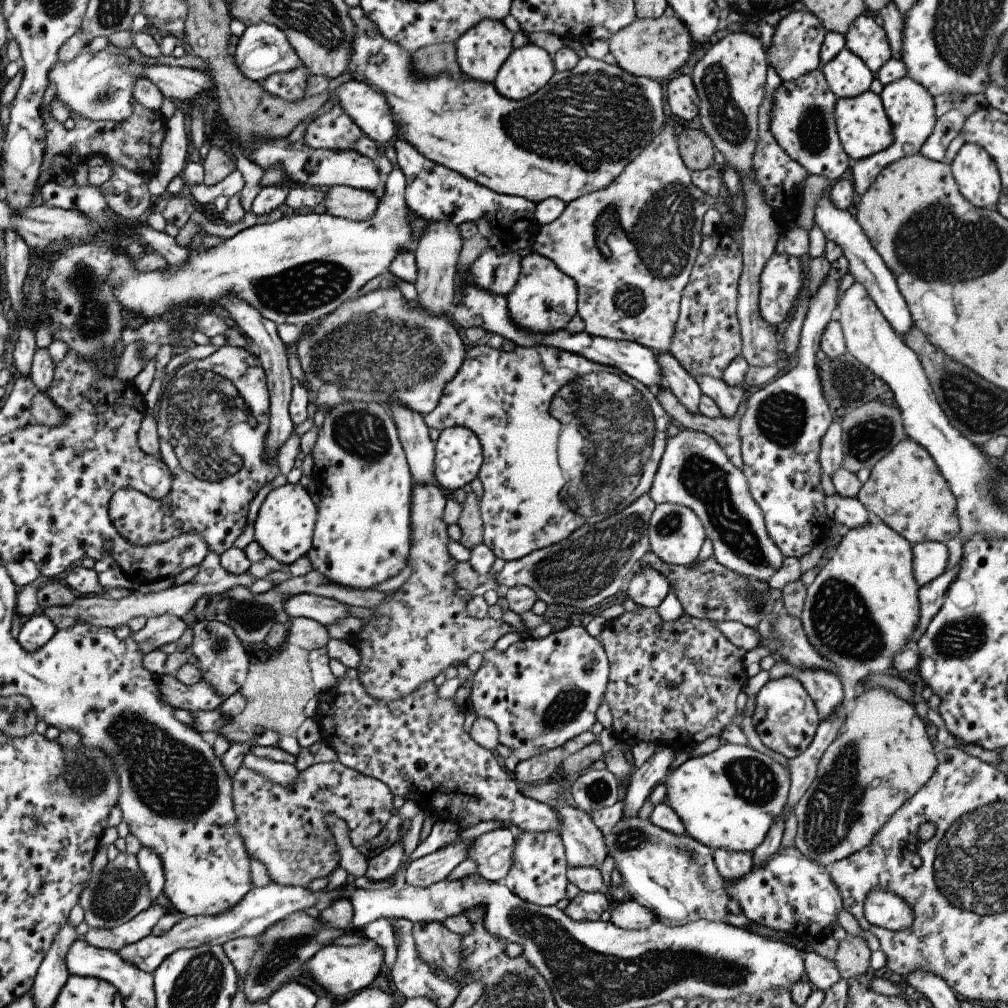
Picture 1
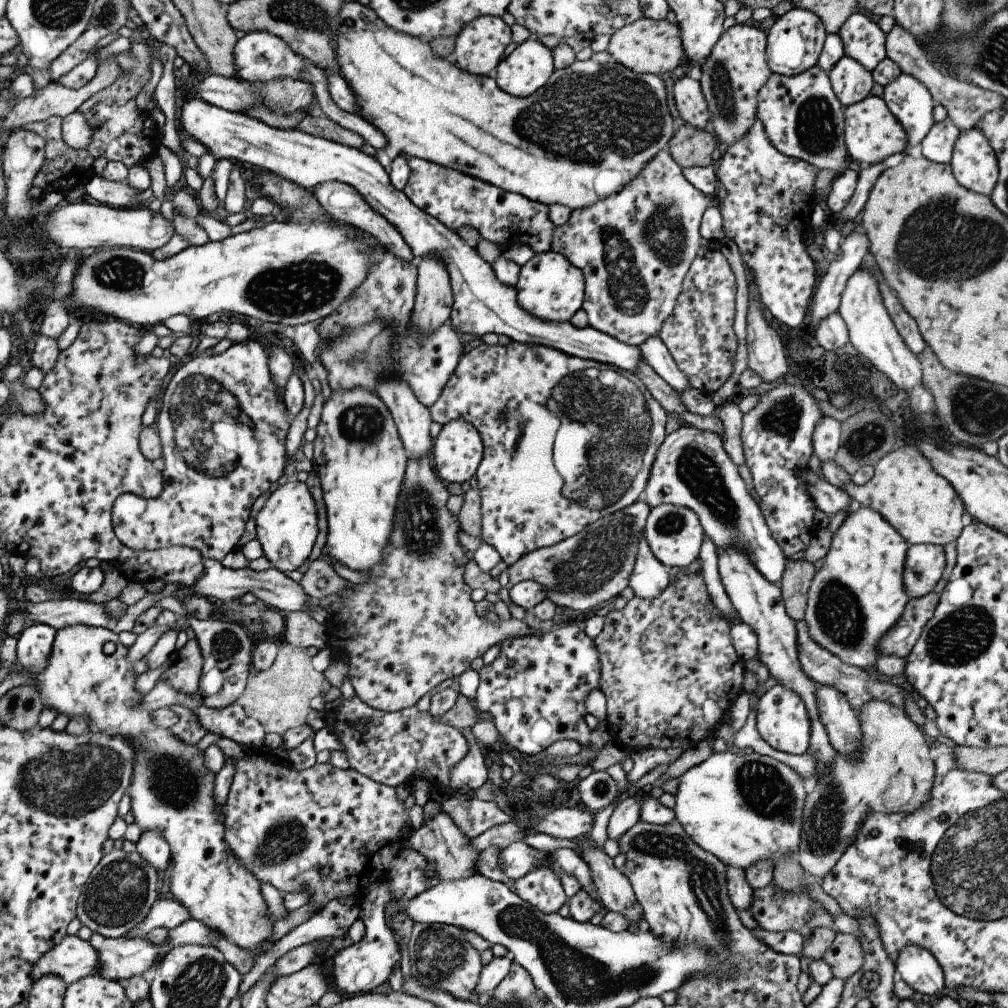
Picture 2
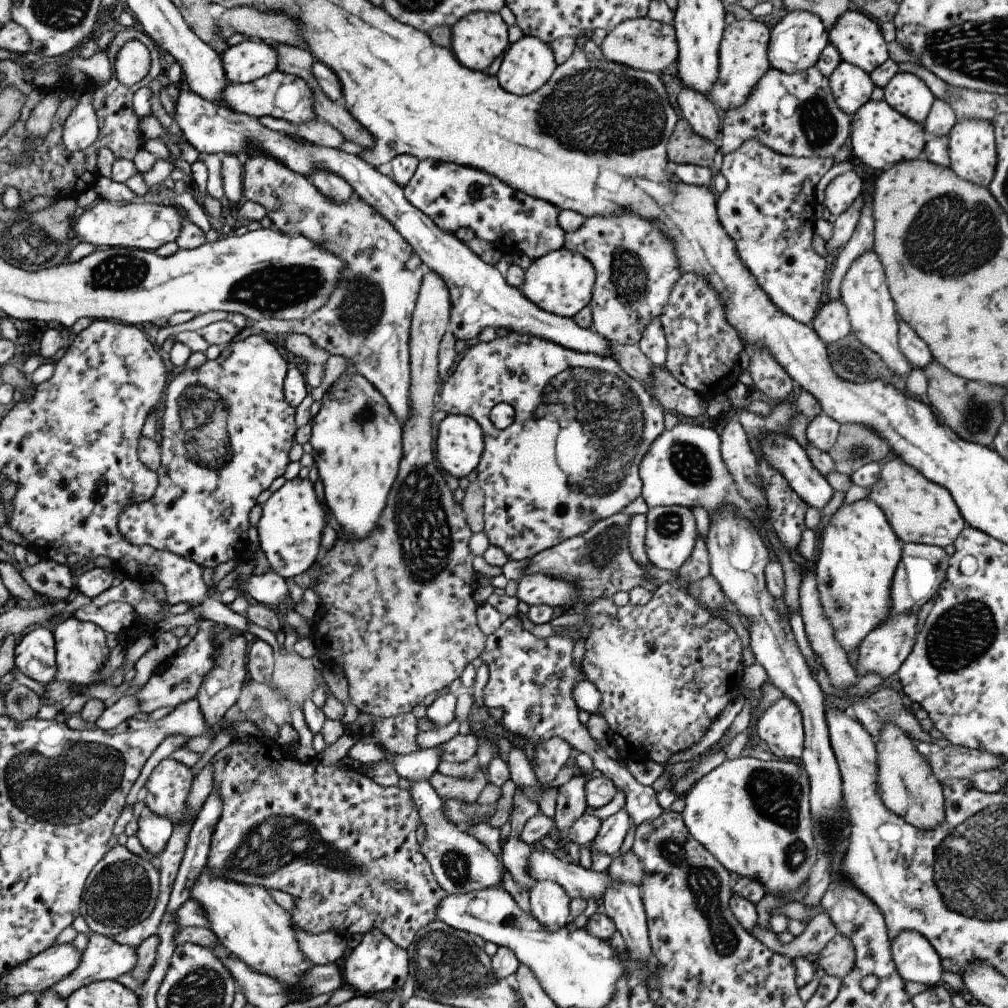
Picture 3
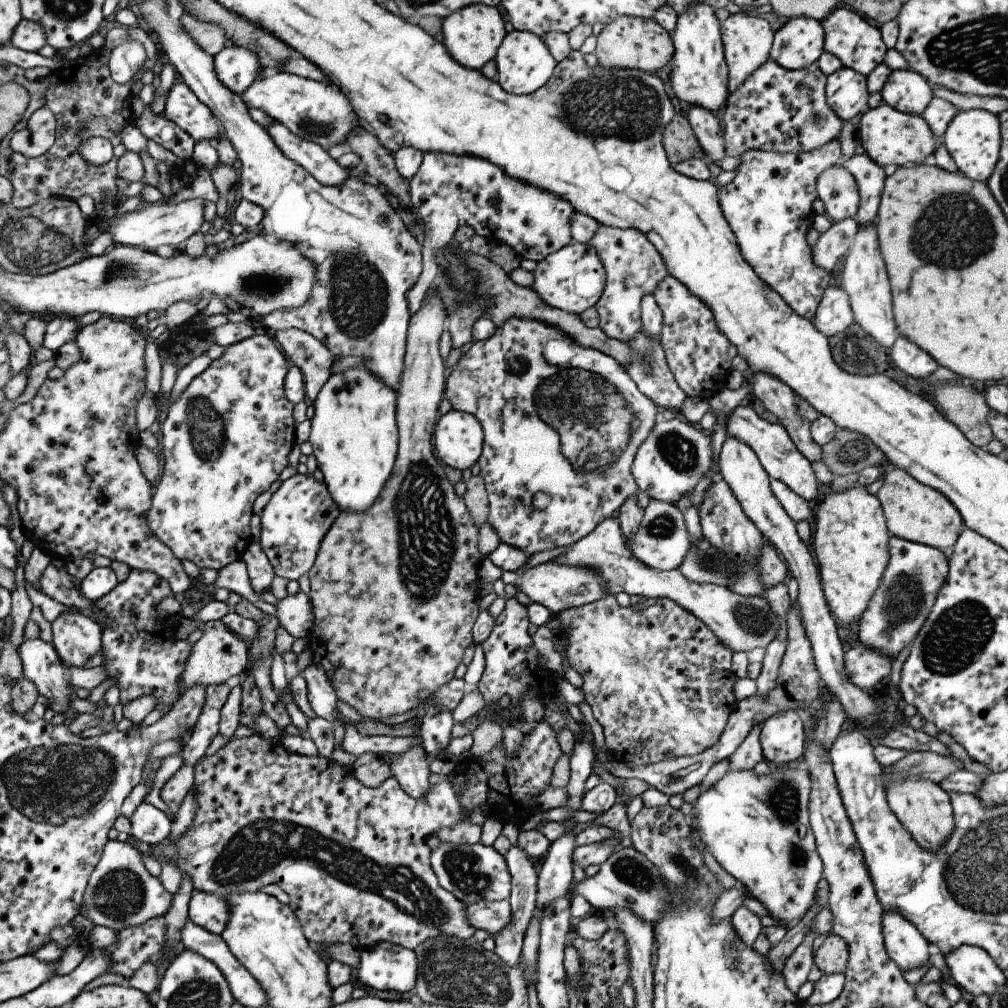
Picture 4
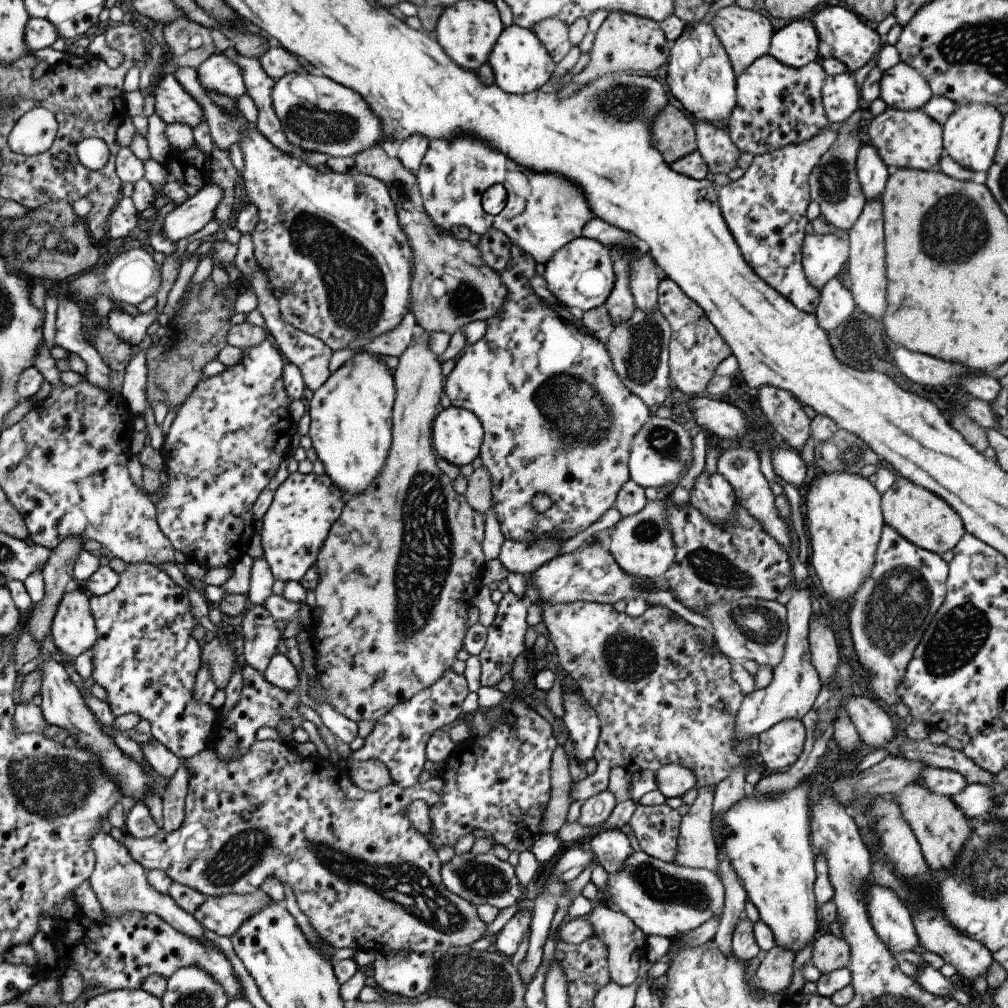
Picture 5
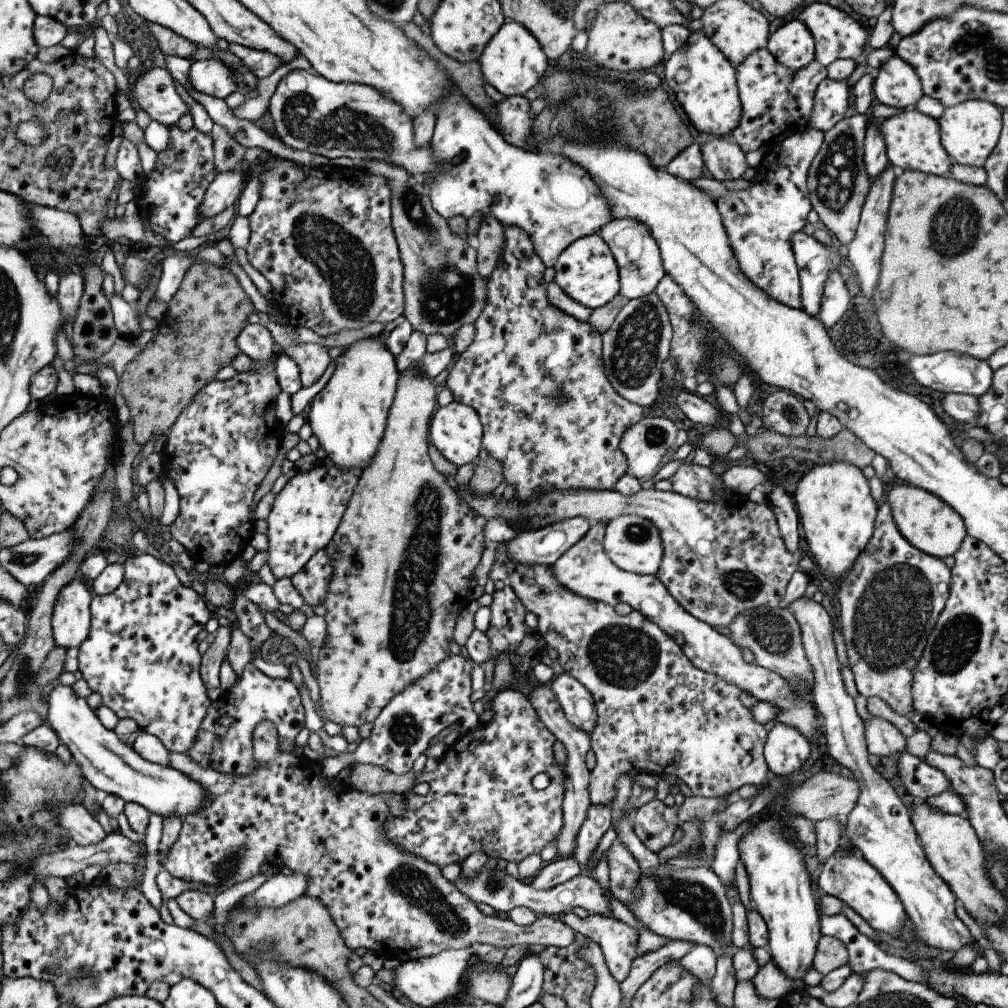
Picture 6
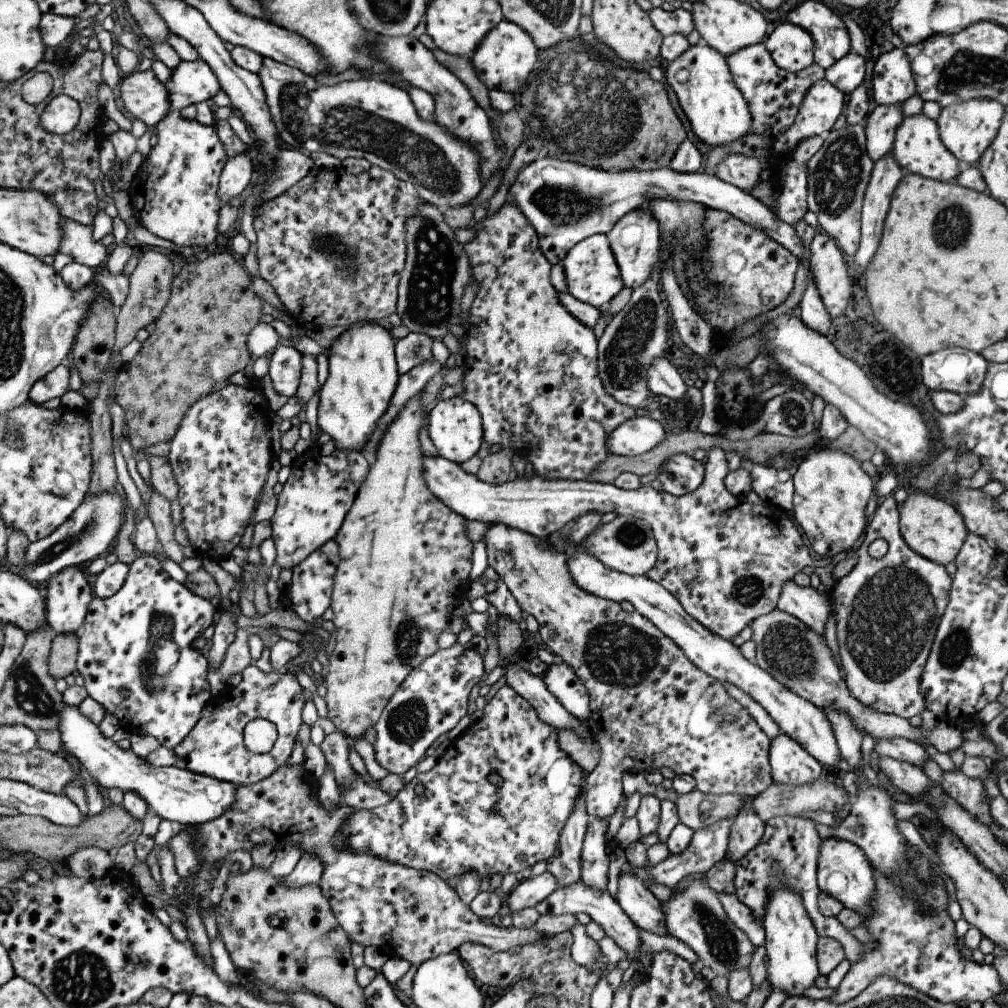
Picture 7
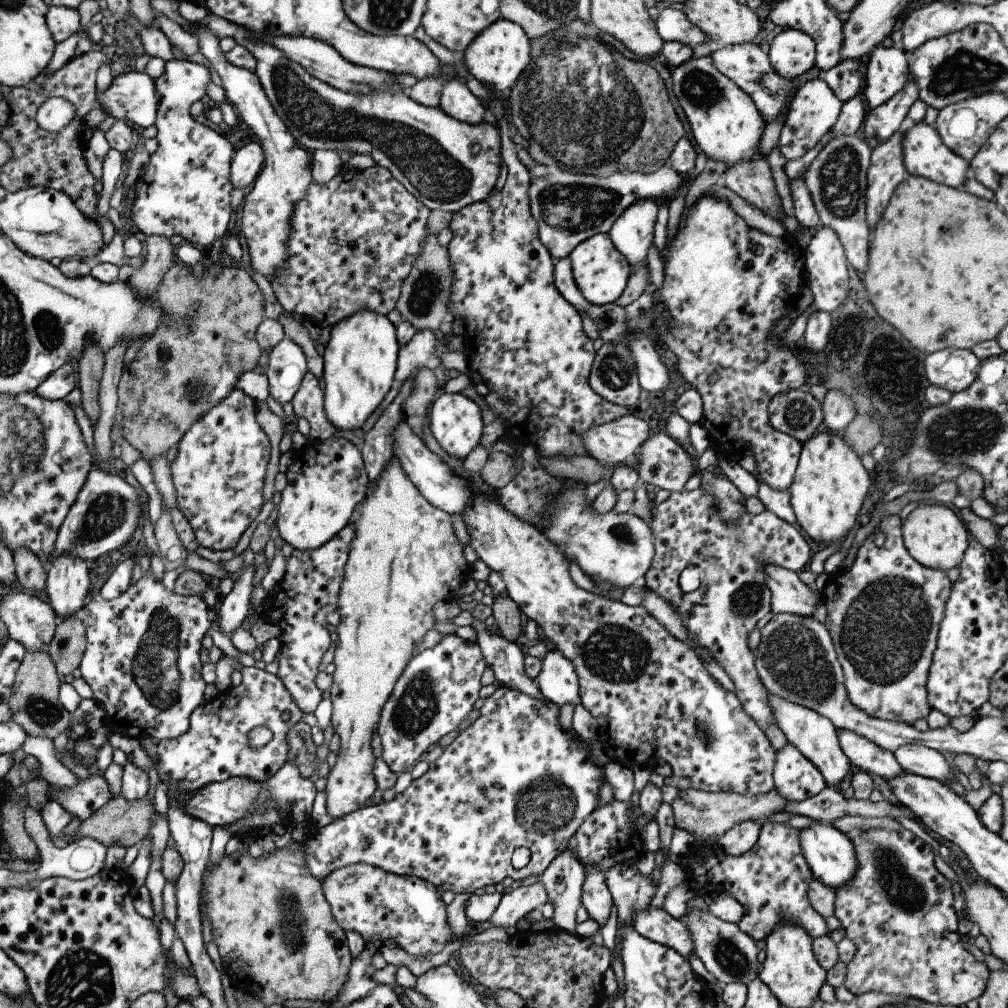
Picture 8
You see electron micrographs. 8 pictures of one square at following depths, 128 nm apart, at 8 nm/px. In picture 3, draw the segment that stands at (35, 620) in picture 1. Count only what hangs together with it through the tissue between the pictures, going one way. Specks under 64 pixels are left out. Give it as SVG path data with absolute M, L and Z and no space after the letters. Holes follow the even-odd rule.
M34 627L23 634L14 652L15 666L22 674L41 685L50 684L56 676L55 641L52 631Z

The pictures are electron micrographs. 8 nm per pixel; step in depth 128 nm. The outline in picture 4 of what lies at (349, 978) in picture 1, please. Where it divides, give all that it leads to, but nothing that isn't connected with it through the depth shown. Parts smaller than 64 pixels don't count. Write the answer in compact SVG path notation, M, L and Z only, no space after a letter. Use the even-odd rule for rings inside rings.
M378 943L360 951L358 982L374 990L396 990L406 994L415 987L419 964L414 950Z

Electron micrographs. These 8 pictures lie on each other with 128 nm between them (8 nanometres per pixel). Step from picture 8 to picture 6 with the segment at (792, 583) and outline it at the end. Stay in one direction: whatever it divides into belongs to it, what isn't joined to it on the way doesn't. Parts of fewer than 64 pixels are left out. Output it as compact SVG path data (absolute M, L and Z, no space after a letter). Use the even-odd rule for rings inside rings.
M800 597L792 602L790 609L801 628L803 647L809 663L813 666L815 683L812 703L821 716L825 749L842 767L852 771L859 784L859 797L853 811L843 823L844 838L848 838L854 848L864 857L894 889L902 901L907 917L915 924L917 939L924 944L939 948L950 956L966 944L974 945L983 956L984 949L970 935L968 927L954 912L956 898L950 887L932 868L926 858L923 846L918 841L915 826L902 799L894 788L870 763L865 739L865 722L860 718L852 696L848 694L840 673L841 664L836 658L833 623L822 603L808 597Z

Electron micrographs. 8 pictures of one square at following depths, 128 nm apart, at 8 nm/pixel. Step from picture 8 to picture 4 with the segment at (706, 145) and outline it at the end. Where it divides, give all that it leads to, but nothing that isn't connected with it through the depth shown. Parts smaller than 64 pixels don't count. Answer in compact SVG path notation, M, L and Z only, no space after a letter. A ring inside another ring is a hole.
M707 3L693 5L678 16L676 28L671 34L675 48L670 72L672 92L691 107L702 107L714 114L720 114L730 96L729 70L724 54L720 21Z

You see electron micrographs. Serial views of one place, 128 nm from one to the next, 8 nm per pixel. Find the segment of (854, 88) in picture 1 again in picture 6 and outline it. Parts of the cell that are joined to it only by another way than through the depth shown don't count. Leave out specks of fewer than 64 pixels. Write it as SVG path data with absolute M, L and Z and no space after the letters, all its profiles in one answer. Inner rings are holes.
M826 77L816 89L808 128L826 132L836 126L848 110L848 98L850 88L846 81Z

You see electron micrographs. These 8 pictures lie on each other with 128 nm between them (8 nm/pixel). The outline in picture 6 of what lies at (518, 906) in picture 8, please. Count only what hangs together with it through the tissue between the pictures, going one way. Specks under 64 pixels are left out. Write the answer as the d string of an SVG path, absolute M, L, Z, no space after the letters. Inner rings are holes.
M572 856L569 859L561 858L543 865L539 874L528 881L535 889L548 890L580 874L580 865Z

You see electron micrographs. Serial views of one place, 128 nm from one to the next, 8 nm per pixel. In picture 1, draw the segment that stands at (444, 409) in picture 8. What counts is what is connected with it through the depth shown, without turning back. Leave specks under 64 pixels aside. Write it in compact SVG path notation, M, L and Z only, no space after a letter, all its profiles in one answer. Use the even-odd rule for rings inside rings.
M453 426L441 431L435 441L435 474L434 480L446 490L458 490L470 484L479 476L479 470L483 463L483 450L480 439L473 430L463 426Z

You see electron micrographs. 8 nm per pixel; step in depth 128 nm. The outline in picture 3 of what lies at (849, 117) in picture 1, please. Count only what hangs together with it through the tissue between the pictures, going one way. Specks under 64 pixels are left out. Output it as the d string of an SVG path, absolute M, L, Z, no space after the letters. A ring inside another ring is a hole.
M868 101L853 114L851 136L848 142L852 159L872 170L883 170L890 164L909 161L924 156L927 134L923 124L906 118L886 101Z

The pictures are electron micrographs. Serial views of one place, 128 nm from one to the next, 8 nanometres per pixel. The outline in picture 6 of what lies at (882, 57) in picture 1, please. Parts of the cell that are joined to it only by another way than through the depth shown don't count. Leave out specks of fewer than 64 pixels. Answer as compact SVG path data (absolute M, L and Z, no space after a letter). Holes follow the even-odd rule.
M812 3L803 8L797 19L802 21L815 40L815 59L827 67L838 59L856 60L862 57L863 46L868 43L870 28L860 25L844 11L825 3Z

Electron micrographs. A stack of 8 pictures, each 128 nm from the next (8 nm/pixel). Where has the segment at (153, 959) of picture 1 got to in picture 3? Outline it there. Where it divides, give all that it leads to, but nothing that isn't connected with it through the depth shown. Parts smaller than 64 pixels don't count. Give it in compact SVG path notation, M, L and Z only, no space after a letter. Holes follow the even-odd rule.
M99 933L93 934L89 938L89 942L86 951L82 955L82 960L80 960L80 966L66 978L62 978L58 984L51 986L52 990L60 996L60 998L68 998L72 995L78 988L82 986L88 986L92 982L97 981L114 981L124 974L131 974L138 962L138 952L136 952L136 947L127 946L124 944L118 944L116 940L111 937L106 937L100 935Z

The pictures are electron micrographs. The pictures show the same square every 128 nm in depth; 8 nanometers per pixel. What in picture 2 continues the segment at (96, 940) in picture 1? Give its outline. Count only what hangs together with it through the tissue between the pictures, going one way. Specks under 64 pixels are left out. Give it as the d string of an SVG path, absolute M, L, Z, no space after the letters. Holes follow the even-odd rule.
M158 898L152 908L150 908L150 912L146 914L146 918L140 924L134 926L133 930L126 932L124 937L128 937L129 939L143 937L157 927L174 930L184 920L191 920L191 917L188 914L188 910L178 900L173 898Z

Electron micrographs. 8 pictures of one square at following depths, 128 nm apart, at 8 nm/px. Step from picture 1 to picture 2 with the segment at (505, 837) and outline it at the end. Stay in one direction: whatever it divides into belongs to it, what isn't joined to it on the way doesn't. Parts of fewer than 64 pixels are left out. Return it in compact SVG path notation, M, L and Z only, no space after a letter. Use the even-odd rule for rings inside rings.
M524 841L512 842L510 846L502 846L498 850L504 874L514 881L546 864L546 852L538 851Z

